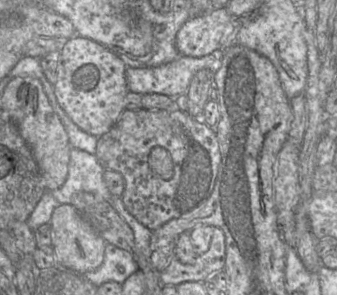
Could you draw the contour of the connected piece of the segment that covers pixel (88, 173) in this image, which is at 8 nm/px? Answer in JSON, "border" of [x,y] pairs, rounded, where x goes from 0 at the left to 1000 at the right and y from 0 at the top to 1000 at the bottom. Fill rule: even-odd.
{"border":[[[208,502],[199,607],[178,637],[151,654],[175,692],[211,692],[217,661],[231,651],[264,651],[285,675],[326,685],[335,664],[309,614],[309,576],[285,525]]]}

